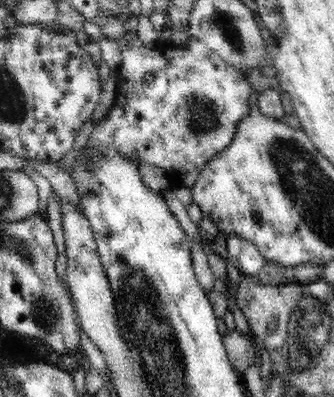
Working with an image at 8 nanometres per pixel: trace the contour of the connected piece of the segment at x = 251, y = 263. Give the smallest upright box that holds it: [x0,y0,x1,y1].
[226,236,267,277]

